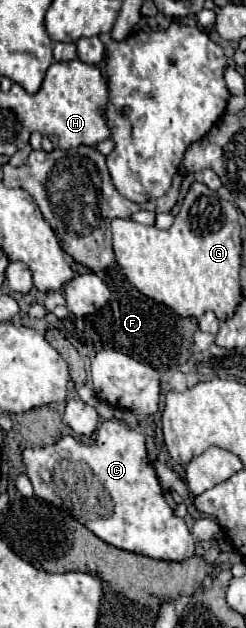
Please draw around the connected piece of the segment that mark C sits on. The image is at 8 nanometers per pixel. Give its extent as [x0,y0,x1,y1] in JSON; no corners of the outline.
[22,420,220,562]

